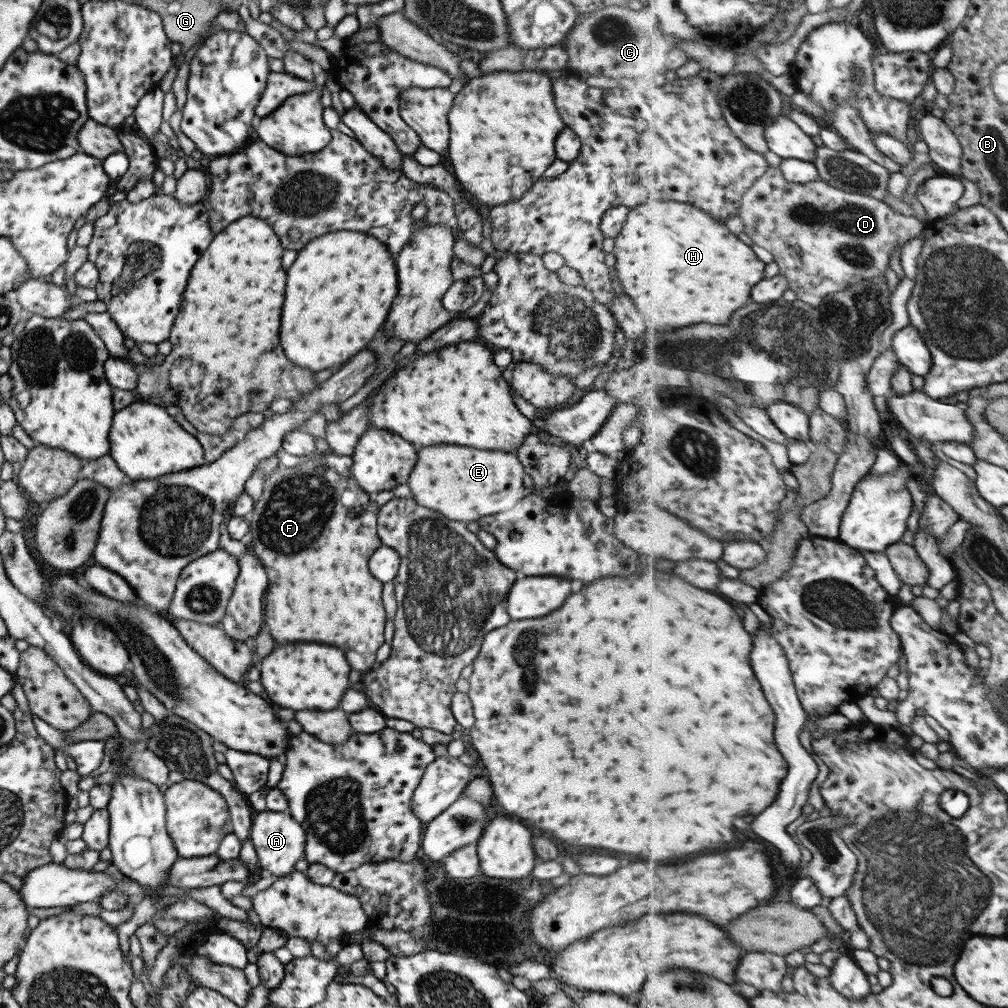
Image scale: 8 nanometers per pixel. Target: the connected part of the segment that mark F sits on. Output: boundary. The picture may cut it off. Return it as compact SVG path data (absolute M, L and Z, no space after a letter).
M305 461L293 467L278 466L262 484L262 493L259 499L254 503L252 511L248 515L248 531L251 532L251 543L248 548L253 549L253 554L259 558L259 562L265 568L271 568L275 572L273 588L267 588L265 594L265 604L263 604L263 616L267 618L265 624L269 628L269 634L275 642L323 642L323 644L333 644L337 646L345 658L347 664L355 670L369 670L375 665L375 652L383 643L383 625L385 624L385 611L381 606L381 584L367 572L367 558L371 552L380 546L379 537L376 535L376 512L378 507L372 496L364 492L356 485L347 483L347 479L337 475L333 469L323 467L319 461Z

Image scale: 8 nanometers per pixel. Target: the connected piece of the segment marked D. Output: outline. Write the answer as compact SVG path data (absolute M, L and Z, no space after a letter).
M771 167L754 185L746 192L746 196L742 198L742 208L738 216L742 219L744 224L744 232L750 239L758 246L766 249L773 256L773 260L780 266L780 274L787 277L789 286L795 292L796 298L803 302L809 303L816 309L822 306L824 298L829 294L845 290L854 284L866 282L867 279L873 279L875 276L885 276L889 270L889 262L891 262L891 254L902 248L912 238L919 236L924 232L926 224L916 217L904 216L899 212L895 212L889 204L885 204L882 200L877 200L872 196L866 194L857 194L852 192L845 192L845 190L833 186L831 183L823 180L809 182L807 184L789 182L780 167Z

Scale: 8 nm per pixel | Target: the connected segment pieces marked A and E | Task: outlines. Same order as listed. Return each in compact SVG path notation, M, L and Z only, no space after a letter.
M259 812L251 820L250 842L254 847L261 870L267 870L274 878L295 872L294 865L304 856L305 834L303 828L291 818L288 812Z
M425 446L417 452L417 462L409 473L406 484L412 499L419 505L435 510L449 520L469 523L481 517L511 508L520 498L527 496L521 483L524 472L515 456L497 450L473 450L467 446Z

